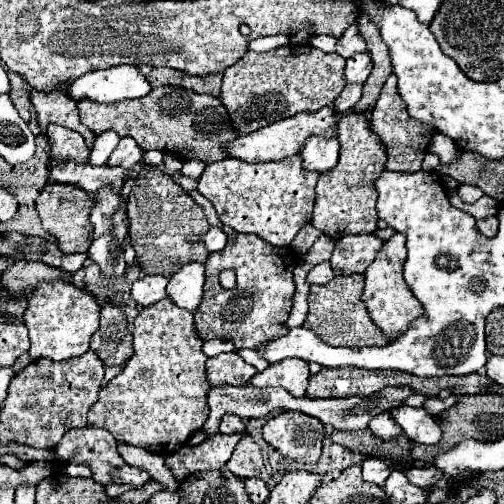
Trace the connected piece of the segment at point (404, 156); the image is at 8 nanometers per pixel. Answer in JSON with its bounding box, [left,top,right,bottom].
[370,73,436,171]

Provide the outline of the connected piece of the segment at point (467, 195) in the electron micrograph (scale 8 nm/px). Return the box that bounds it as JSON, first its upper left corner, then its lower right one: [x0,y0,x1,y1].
[458,185,484,203]

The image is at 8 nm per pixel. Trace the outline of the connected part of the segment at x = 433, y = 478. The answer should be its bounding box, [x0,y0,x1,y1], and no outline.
[406,465,444,487]

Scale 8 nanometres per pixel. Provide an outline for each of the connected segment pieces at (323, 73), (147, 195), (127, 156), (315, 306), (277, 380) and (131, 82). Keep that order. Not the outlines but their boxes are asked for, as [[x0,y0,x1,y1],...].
[[220,45,346,135],[128,161,208,277],[108,137,142,171],[304,275,388,347],[250,357,310,397],[68,65,152,103]]

